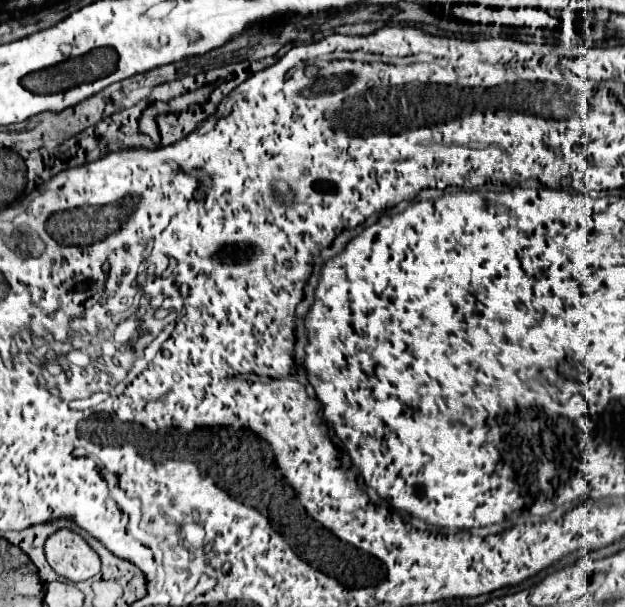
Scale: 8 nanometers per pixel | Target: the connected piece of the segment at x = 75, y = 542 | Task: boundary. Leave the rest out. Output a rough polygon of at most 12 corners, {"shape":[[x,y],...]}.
{"shape":[[71,529],[45,541],[47,563],[73,583],[101,571],[101,557]]}

